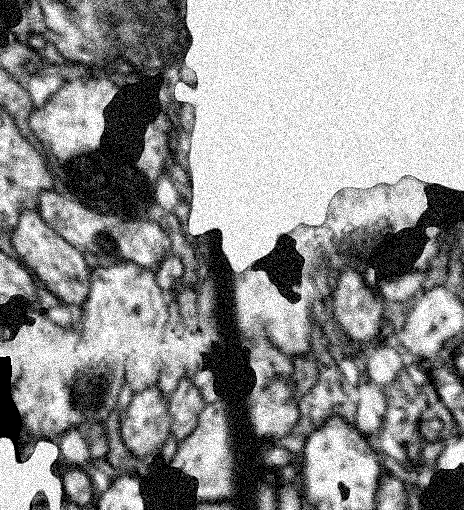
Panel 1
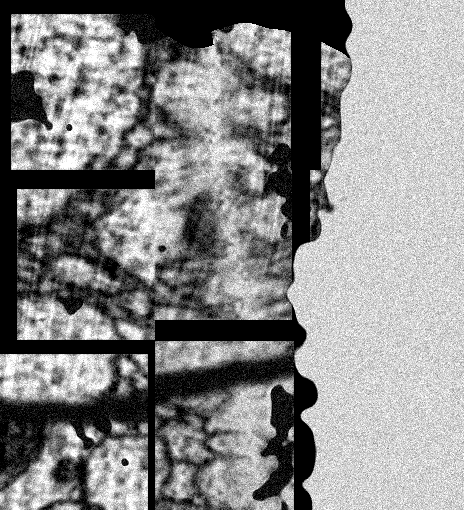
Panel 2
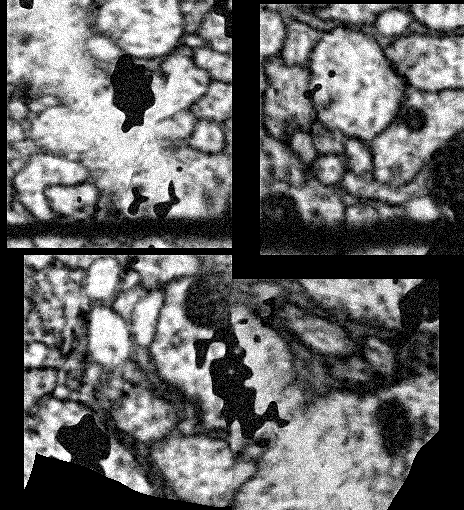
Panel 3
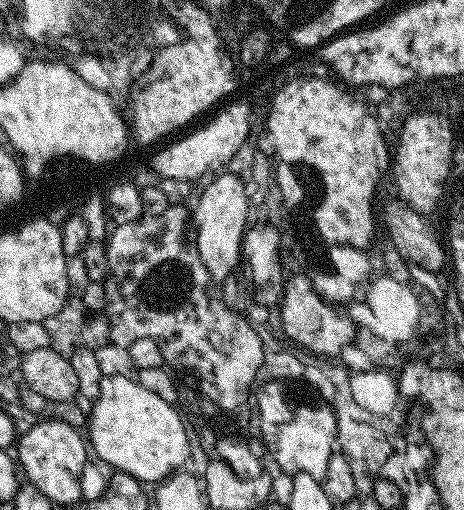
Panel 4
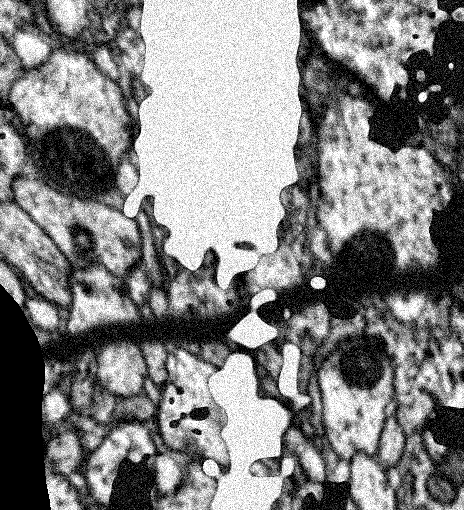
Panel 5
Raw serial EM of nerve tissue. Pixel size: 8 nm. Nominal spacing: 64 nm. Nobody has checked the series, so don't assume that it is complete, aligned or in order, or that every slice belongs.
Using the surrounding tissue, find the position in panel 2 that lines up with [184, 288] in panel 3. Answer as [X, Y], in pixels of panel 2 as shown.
[242, 188]

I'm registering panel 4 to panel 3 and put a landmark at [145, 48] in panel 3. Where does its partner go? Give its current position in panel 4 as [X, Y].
[74, 447]

